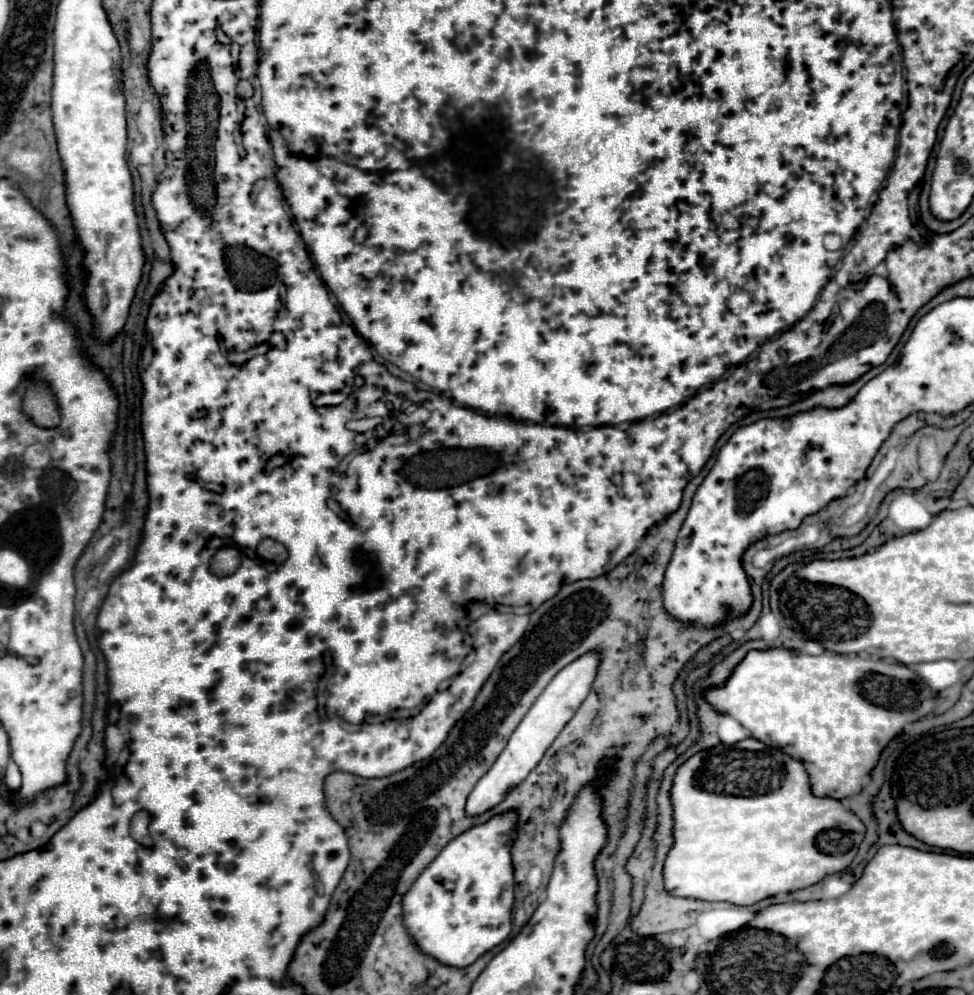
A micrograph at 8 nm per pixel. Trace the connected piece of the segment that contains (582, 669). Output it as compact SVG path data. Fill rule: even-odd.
M588 651L556 673L556 677L548 683L548 687L530 707L530 711L522 719L522 723L516 727L508 745L498 755L498 759L494 761L490 771L476 783L476 787L472 789L472 795L468 795L466 809L464 809L464 813L468 817L482 815L488 809L492 809L494 805L498 805L506 797L506 793L510 789L514 789L514 785L522 783L526 779L526 775L534 769L534 765L538 765L538 761L542 759L546 749L552 745L552 741L558 737L558 733L564 729L564 725L572 719L572 715L580 707L580 703L586 699L586 695L592 687L592 681L598 673L598 665L600 665L600 653Z

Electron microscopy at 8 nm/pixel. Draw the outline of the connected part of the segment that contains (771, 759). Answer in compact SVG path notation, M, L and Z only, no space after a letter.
M742 739L734 745L716 745L712 749L700 751L686 759L674 775L674 783L670 789L670 801L672 801L672 819L674 819L674 845L666 855L662 877L664 877L664 887L670 895L674 897L692 897L692 899L702 899L702 901L728 901L734 905L752 905L760 899L766 899L768 895L778 895L778 893L792 893L804 887L810 887L824 879L830 873L838 873L846 869L852 859L858 853L858 845L864 839L864 825L862 821L848 809L840 805L840 801L830 799L830 797L814 797L810 793L810 781L806 777L806 771L802 769L800 761L794 761L792 757L786 757L778 749L770 749L762 745L756 739Z

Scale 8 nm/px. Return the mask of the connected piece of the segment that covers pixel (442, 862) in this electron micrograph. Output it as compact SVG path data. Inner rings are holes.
M514 813L492 817L486 825L476 825L458 835L446 845L440 855L422 871L418 881L404 897L406 927L414 933L420 949L430 953L444 965L466 967L480 955L500 945L512 927L512 903L514 903L514 867L510 859L510 845L514 841Z

